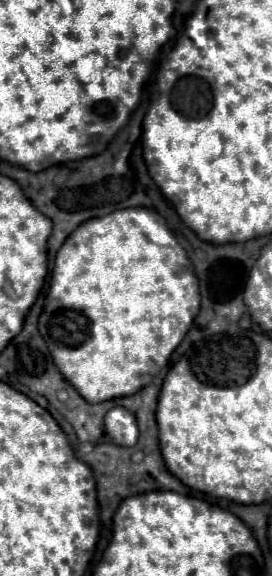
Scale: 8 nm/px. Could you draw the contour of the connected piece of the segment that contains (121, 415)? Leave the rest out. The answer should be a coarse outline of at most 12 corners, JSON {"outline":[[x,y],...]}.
{"outline":[[125,407],[105,415],[105,433],[121,447],[139,437],[135,415]]}

